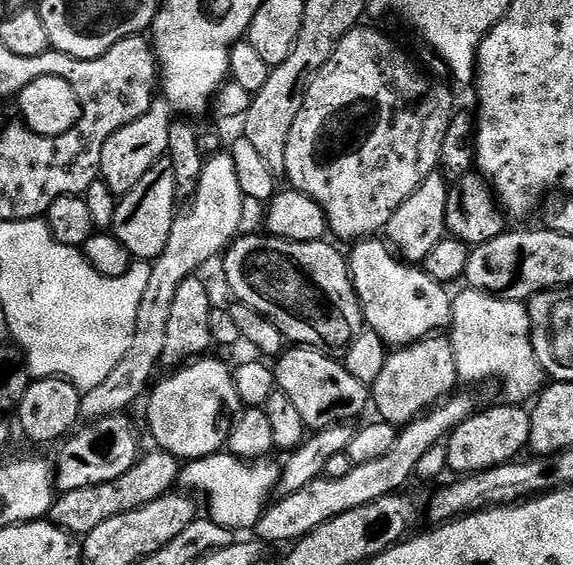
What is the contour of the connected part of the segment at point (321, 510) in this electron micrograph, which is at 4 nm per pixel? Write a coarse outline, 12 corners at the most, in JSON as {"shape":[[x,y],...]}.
{"shape":[[456,391],[341,477],[273,500],[254,530],[295,543],[334,515],[401,490],[418,459],[477,412]]}

